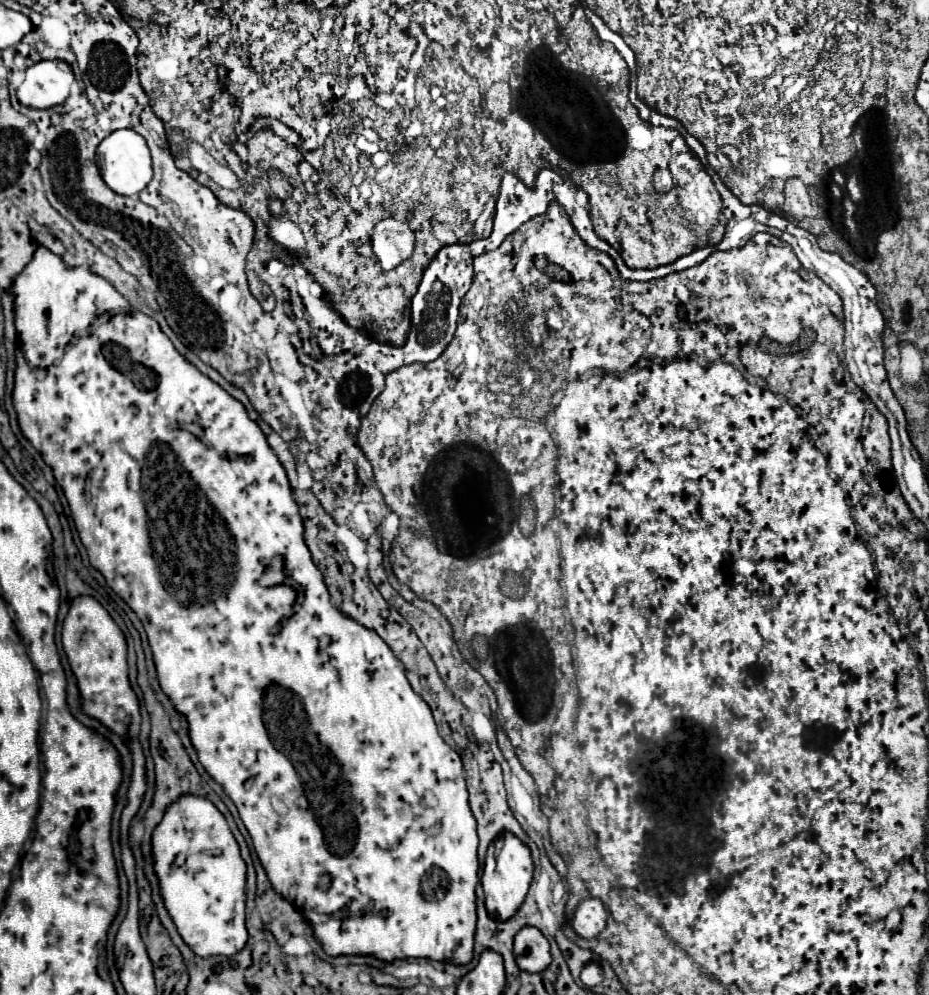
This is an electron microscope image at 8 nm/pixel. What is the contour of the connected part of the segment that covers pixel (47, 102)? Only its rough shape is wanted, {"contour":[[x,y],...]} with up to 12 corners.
{"contour":[[45,59],[27,69],[17,99],[49,109],[69,97],[69,63]]}

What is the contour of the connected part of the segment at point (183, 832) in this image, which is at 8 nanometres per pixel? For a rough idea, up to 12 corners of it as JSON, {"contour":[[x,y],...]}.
{"contour":[[205,797],[151,837],[167,913],[197,957],[247,943],[245,861]]}

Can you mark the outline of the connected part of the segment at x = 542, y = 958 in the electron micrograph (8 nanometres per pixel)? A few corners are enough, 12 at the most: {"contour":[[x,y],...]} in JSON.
{"contour":[[537,927],[515,935],[515,961],[527,973],[551,963],[549,941]]}

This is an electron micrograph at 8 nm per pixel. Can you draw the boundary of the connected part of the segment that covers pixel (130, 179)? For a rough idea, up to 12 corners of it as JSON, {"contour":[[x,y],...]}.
{"contour":[[133,129],[97,147],[103,181],[119,195],[153,177],[149,147]]}

